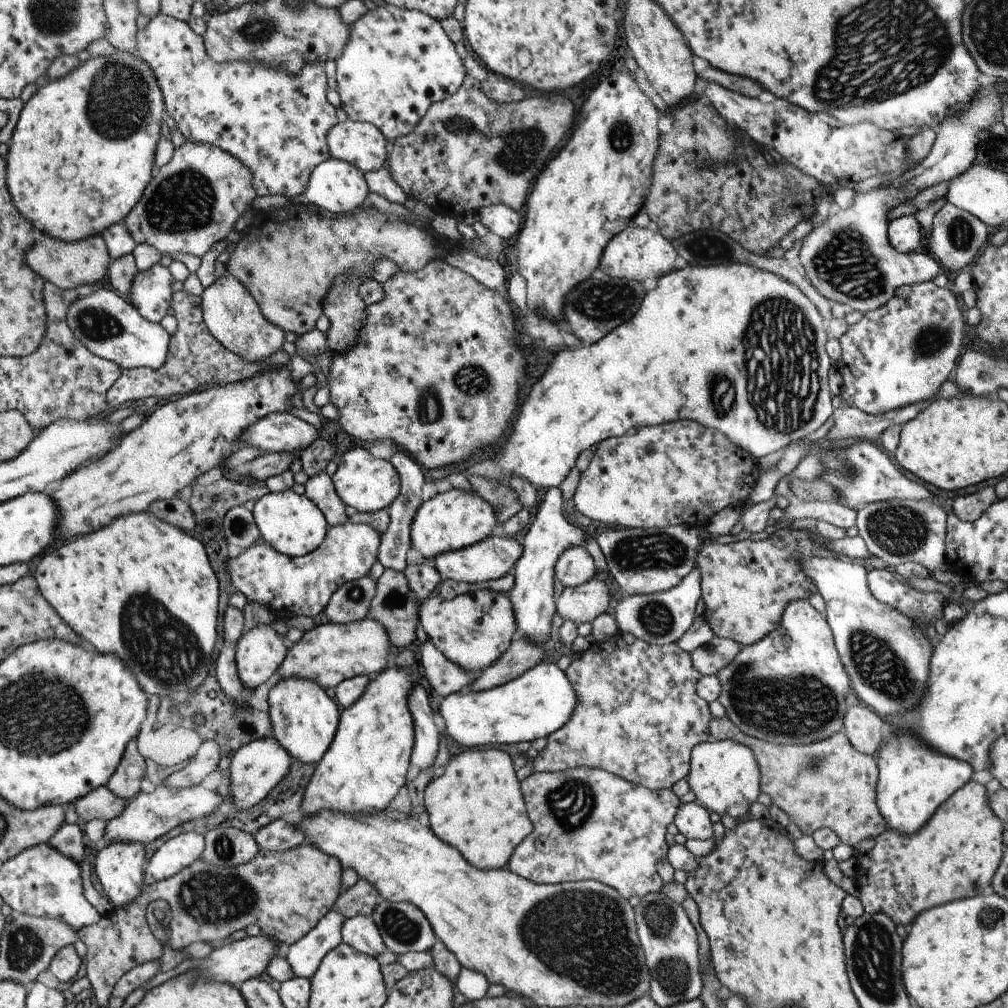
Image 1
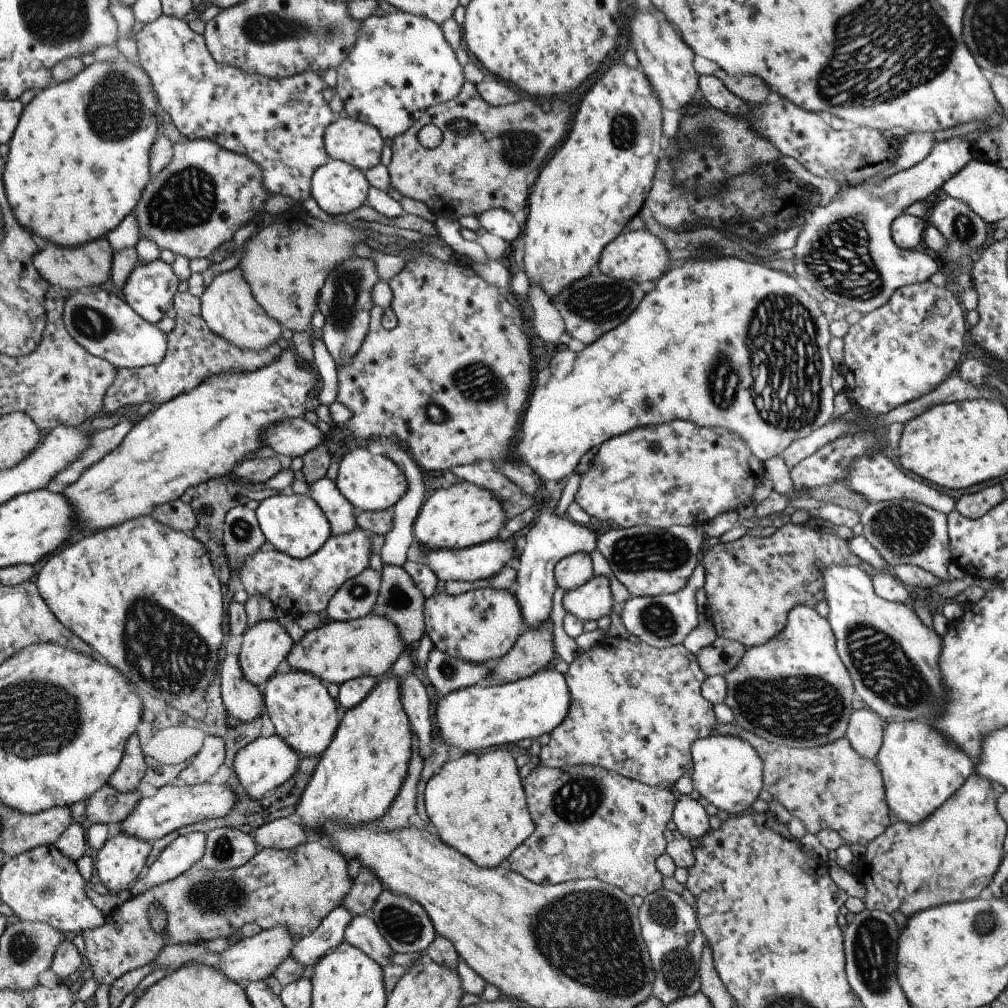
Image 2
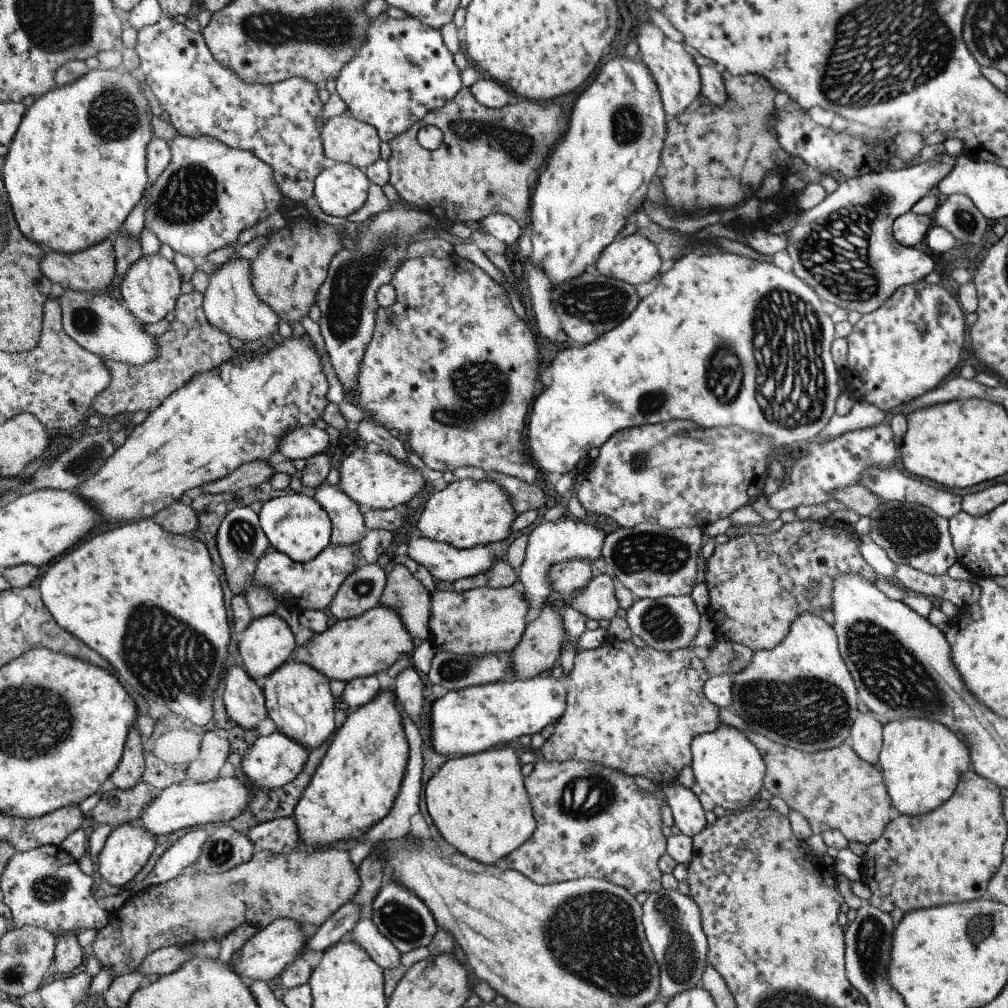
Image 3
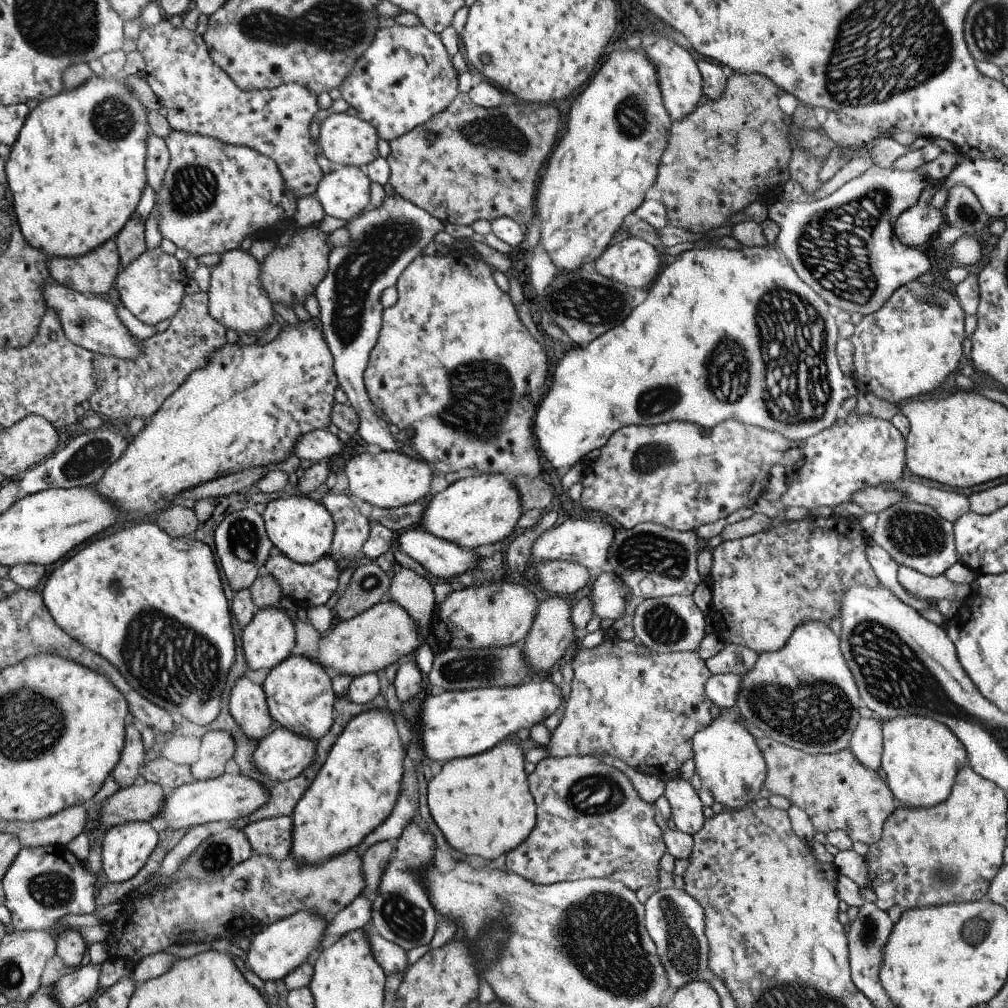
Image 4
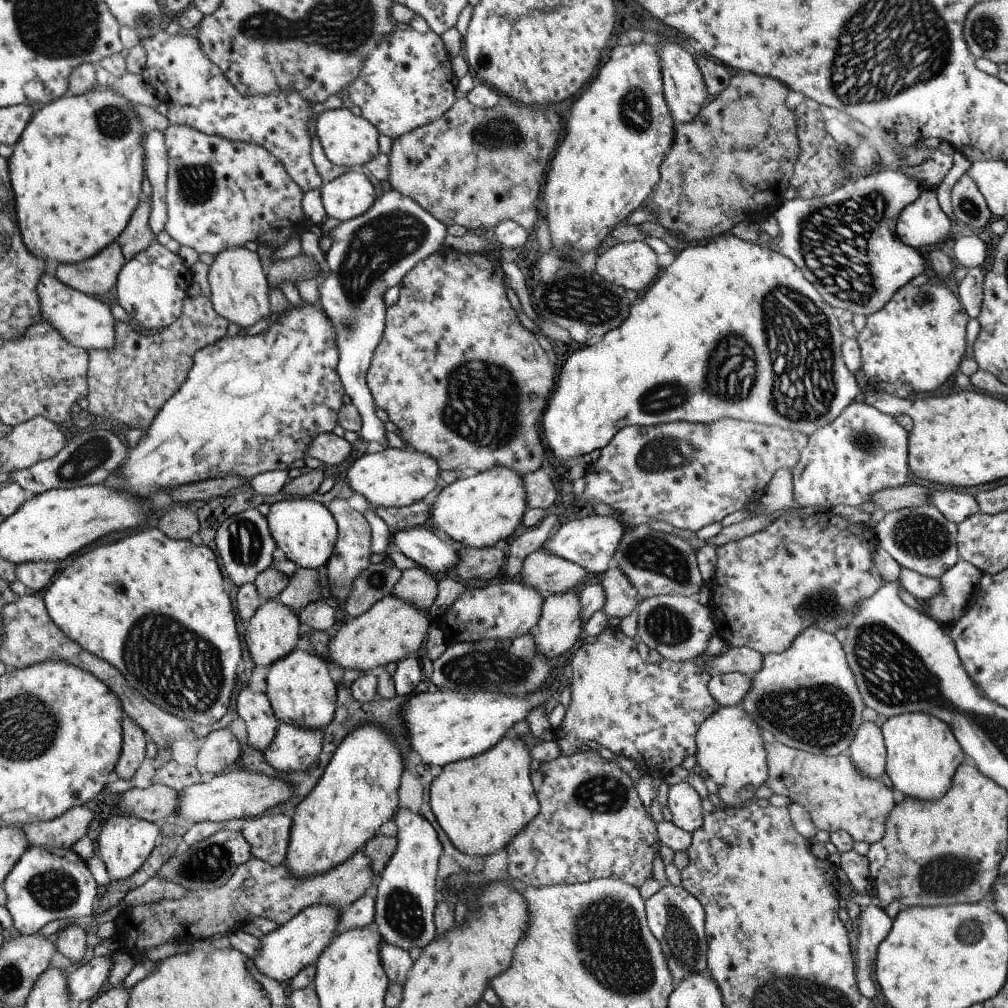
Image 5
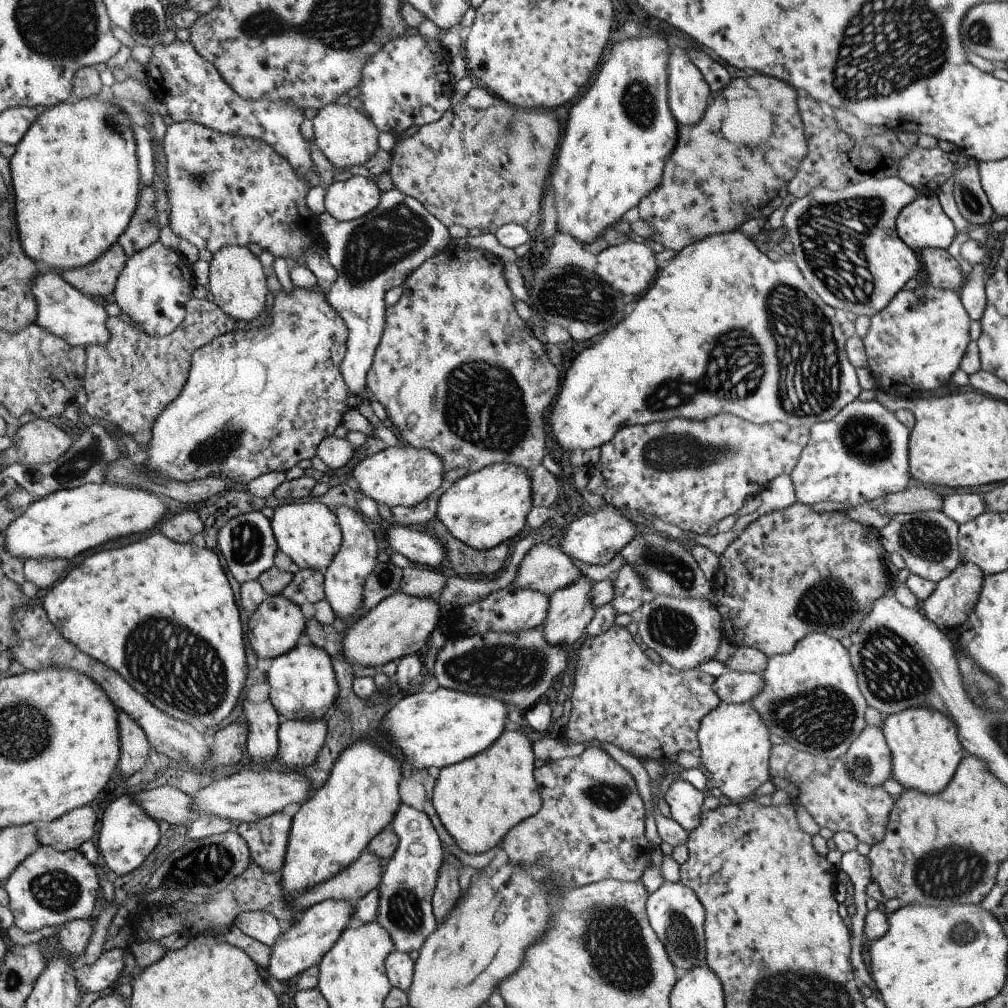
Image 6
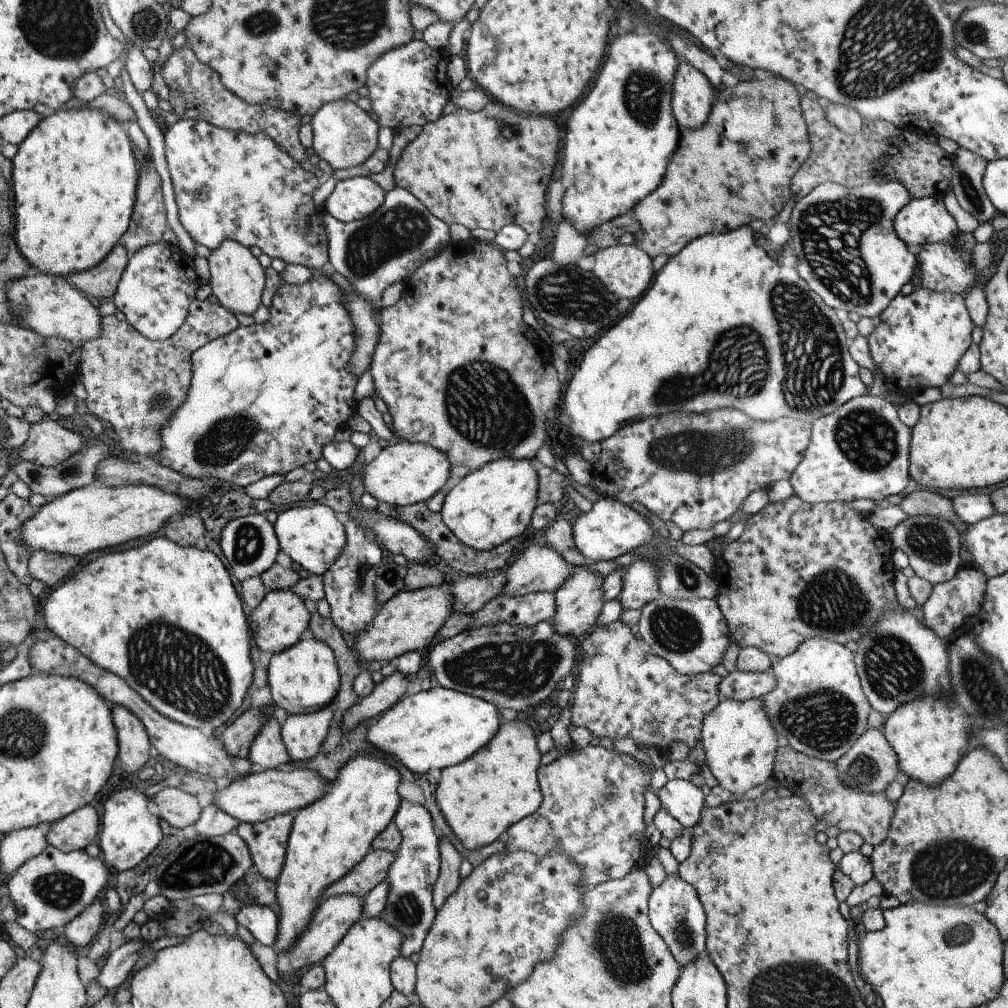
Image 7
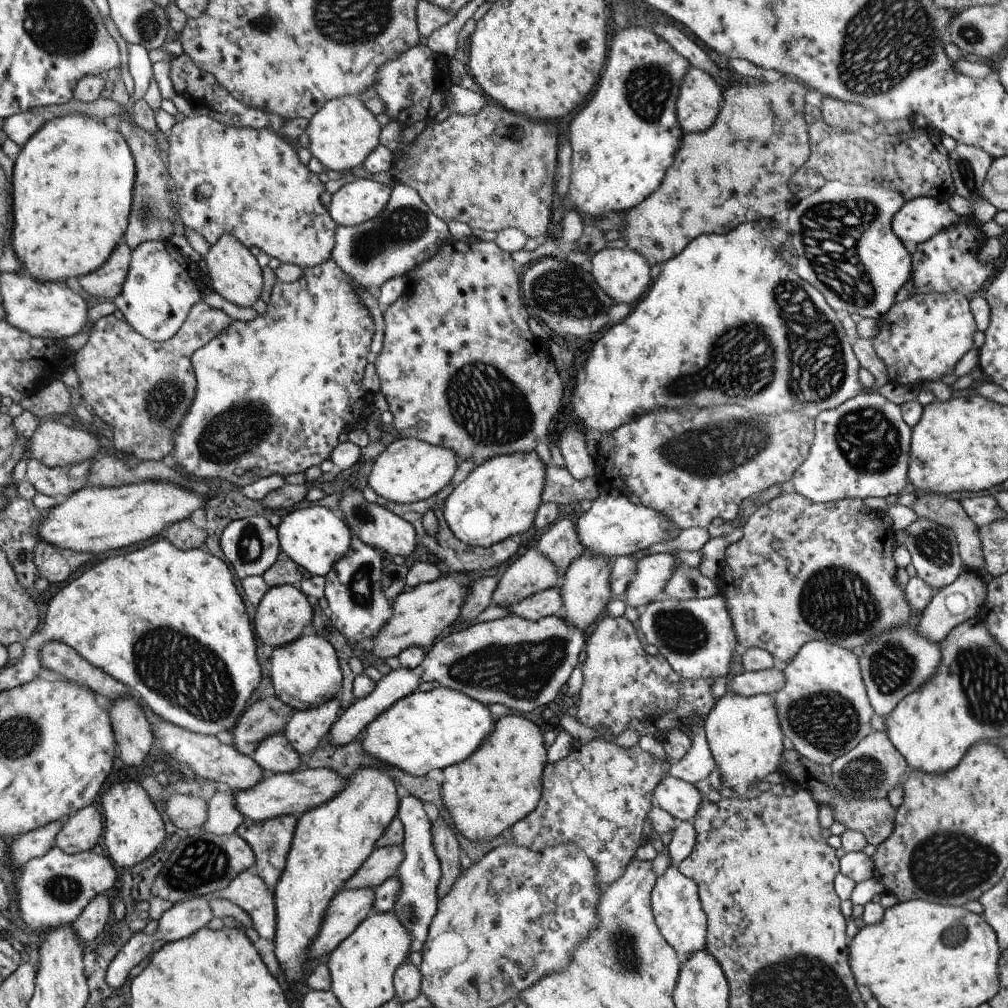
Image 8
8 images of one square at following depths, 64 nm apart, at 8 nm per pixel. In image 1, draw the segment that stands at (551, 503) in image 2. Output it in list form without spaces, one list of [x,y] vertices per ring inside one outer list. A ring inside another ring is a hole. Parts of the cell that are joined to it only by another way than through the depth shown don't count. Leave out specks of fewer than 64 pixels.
[[[560,487],[548,489],[544,502],[540,503],[536,518],[524,535],[524,544],[520,558],[514,566],[515,585],[509,592],[509,599],[514,607],[518,634],[532,642],[544,645],[550,639],[552,617],[557,608],[554,598],[555,564],[565,550],[572,547],[586,548],[591,530],[573,524],[562,513],[564,504]]]

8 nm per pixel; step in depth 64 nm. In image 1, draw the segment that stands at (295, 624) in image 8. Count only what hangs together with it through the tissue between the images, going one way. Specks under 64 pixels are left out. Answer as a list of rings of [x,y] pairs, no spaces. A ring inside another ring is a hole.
[[[260,625],[251,628],[245,632],[238,642],[238,647],[235,650],[237,671],[241,683],[248,688],[254,690],[260,684],[269,680],[278,672],[278,666],[284,662],[286,658],[286,644],[284,644],[284,636],[279,634],[272,625]]]

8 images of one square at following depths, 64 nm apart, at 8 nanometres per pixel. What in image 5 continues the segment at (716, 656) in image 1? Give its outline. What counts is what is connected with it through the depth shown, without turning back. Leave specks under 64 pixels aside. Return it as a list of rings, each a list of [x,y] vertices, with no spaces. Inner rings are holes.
[[[732,647],[728,652],[712,661],[702,662],[703,666],[712,666],[714,674],[735,673],[753,675],[761,668],[764,655],[750,647]]]

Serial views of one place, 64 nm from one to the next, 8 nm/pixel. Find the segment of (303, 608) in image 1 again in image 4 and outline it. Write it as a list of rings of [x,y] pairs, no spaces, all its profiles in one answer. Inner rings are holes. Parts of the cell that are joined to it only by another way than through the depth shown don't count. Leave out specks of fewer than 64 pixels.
[[[284,553],[270,557],[264,568],[280,583],[283,590],[282,595],[292,596],[298,600],[301,606],[325,605],[328,599],[338,588],[338,576],[342,569],[338,568],[337,563],[328,554],[313,565],[302,565],[289,559]]]

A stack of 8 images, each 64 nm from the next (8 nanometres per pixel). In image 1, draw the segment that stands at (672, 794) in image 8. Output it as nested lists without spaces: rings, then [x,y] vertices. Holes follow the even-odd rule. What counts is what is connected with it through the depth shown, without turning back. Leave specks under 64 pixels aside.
[[[694,801],[682,803],[678,807],[674,817],[676,828],[687,839],[713,839],[712,823],[708,809],[700,803],[694,803]]]

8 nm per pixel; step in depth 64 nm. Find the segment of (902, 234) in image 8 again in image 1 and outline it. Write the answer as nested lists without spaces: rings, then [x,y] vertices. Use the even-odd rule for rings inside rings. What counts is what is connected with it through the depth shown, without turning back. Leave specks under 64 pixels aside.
[[[915,215],[896,217],[889,222],[888,238],[890,244],[901,253],[918,250],[922,242],[923,228]]]

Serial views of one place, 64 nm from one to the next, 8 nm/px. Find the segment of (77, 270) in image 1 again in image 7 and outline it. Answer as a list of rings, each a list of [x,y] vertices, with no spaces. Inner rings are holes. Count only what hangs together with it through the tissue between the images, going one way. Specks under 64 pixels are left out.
[[[119,243],[114,246],[113,250],[110,250],[100,265],[73,273],[69,277],[79,290],[82,290],[83,294],[88,294],[90,298],[114,297],[121,283],[122,274],[129,265],[129,258],[126,247]]]

